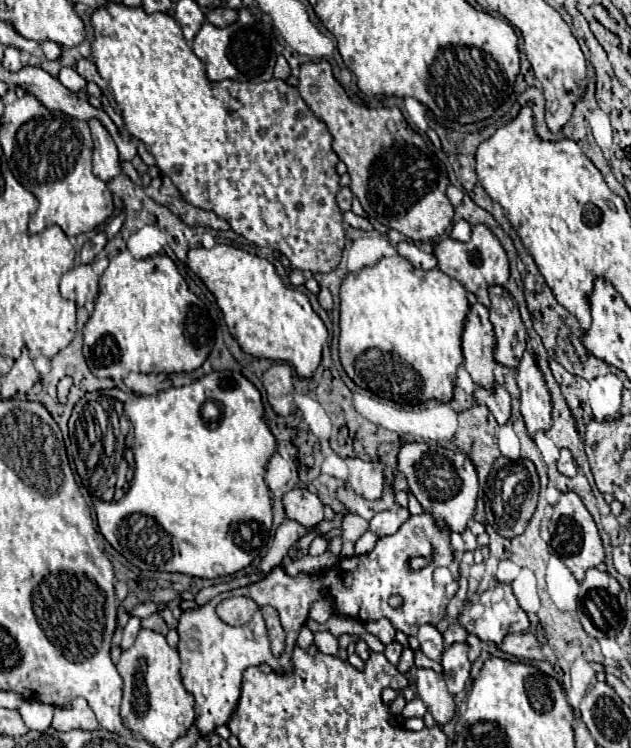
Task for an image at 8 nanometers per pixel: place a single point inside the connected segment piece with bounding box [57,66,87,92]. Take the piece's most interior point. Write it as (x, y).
(68, 77)

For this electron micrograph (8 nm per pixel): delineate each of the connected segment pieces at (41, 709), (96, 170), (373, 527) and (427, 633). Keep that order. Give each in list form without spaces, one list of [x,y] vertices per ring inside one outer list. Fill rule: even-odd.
[[[24,701],[19,713],[30,730],[44,732],[51,727],[54,707],[42,702]]]
[[[91,120],[91,134],[95,138],[95,148],[93,148],[93,174],[101,178],[103,182],[111,182],[123,174],[121,160],[119,160],[119,150],[115,142],[111,140],[109,132],[97,122]]]
[[[405,508],[385,510],[385,512],[379,512],[379,514],[369,522],[369,530],[371,530],[373,534],[377,534],[379,538],[381,538],[381,536],[389,536],[389,534],[395,534],[407,518],[409,518],[409,512],[407,512]]]
[[[423,624],[419,628],[419,634],[417,634],[417,640],[421,644],[421,650],[427,658],[431,660],[439,660],[439,656],[443,654],[445,646],[443,646],[443,636],[441,632],[437,630],[435,624]]]

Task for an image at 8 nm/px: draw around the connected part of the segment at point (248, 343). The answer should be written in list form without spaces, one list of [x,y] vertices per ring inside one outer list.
[[[217,244],[211,250],[189,250],[187,264],[215,296],[225,324],[243,352],[287,362],[299,378],[313,376],[321,364],[321,348],[329,336],[327,328],[311,308],[309,298],[301,290],[287,286],[269,260],[227,244]]]

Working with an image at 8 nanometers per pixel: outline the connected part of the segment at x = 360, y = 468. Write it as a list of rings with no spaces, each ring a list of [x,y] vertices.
[[[347,460],[347,464],[353,464],[353,472],[349,474],[353,490],[367,500],[377,500],[383,492],[383,464],[363,460]]]

